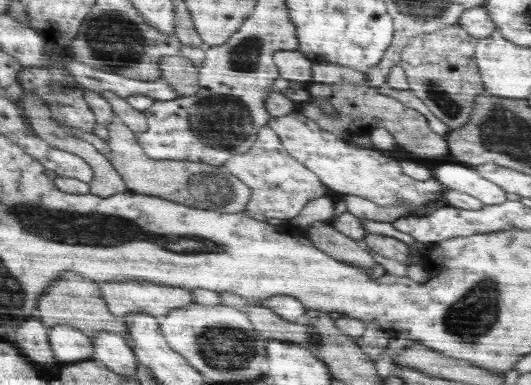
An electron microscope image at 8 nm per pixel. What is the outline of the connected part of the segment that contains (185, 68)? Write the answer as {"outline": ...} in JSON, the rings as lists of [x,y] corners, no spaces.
{"outline":[[[180,54],[161,61],[163,78],[178,97],[193,96],[200,92],[200,68]]]}

